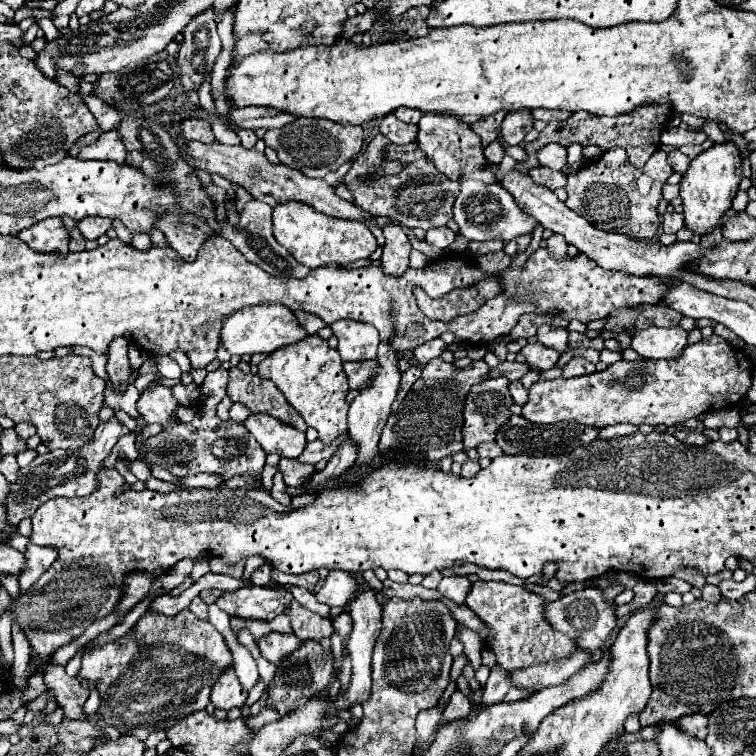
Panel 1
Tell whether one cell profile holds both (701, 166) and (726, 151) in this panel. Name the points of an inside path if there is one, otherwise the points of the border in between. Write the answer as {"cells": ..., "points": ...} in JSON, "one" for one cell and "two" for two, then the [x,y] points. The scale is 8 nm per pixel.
{"cells":"one","points":[[699,165]]}

